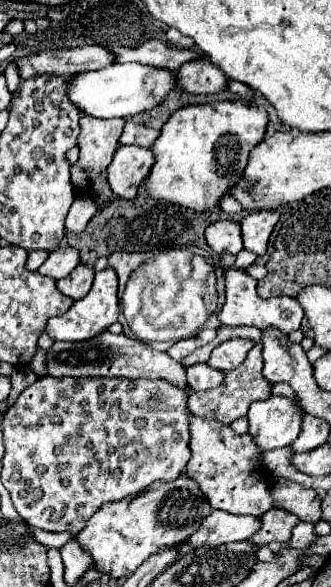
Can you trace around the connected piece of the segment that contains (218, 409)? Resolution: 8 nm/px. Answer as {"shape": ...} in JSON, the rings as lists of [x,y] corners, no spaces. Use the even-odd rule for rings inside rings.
{"shape":[[[257,344],[257,346],[253,346],[249,350],[245,362],[239,368],[229,370],[225,374],[225,382],[223,382],[221,388],[203,390],[203,392],[191,392],[189,400],[187,400],[187,406],[189,406],[189,412],[195,414],[195,416],[215,418],[215,420],[219,420],[223,424],[231,424],[233,420],[245,416],[253,402],[265,400],[269,396],[271,396],[271,384],[263,376],[263,356],[261,356],[261,346]]]}

